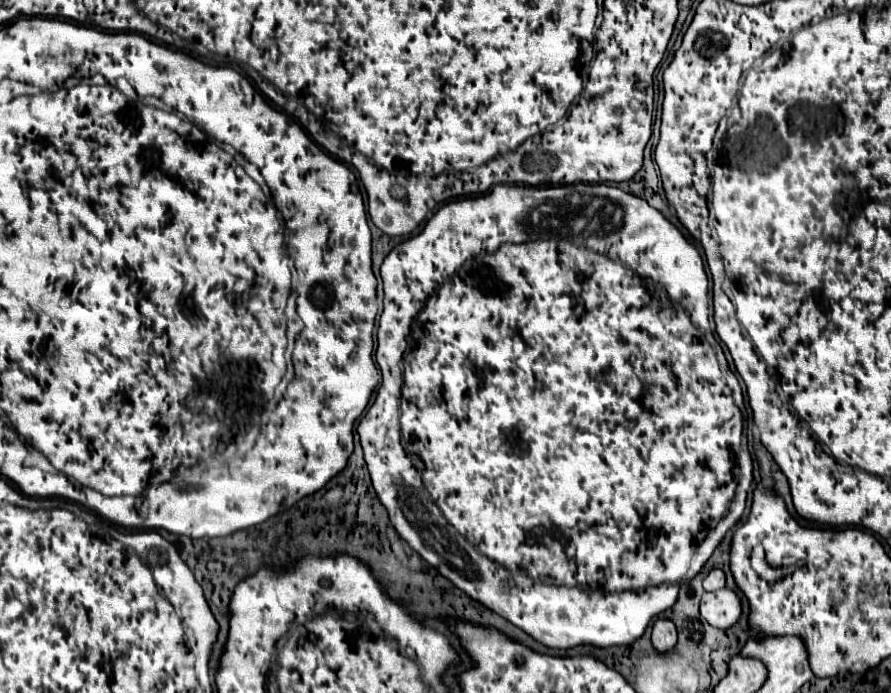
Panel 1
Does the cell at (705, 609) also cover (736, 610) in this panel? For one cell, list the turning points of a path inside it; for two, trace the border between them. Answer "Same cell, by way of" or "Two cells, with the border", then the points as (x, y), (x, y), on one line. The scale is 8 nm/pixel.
Same cell, by way of (730, 608)

